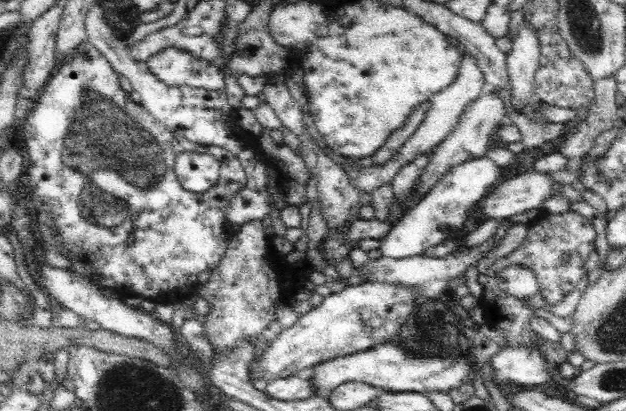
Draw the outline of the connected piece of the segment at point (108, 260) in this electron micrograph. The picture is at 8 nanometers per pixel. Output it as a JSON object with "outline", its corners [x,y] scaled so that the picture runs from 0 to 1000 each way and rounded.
{"outline":[[[142,97],[131,102],[120,117],[117,144],[101,156],[99,165],[85,178],[80,195],[73,202],[62,231],[50,251],[50,263],[42,277],[38,307],[38,341],[42,367],[46,375],[46,409],[38,428],[42,457],[45,462],[48,491],[58,516],[72,511],[85,528],[91,564],[85,567],[86,582],[96,594],[101,606],[110,611],[110,628],[120,645],[118,662],[137,672],[147,691],[152,691],[160,703],[174,701],[187,720],[187,727],[200,723],[232,723],[248,737],[267,737],[280,742],[281,737],[302,737],[305,715],[315,701],[315,691],[323,689],[323,679],[343,647],[353,637],[353,628],[359,623],[367,569],[363,564],[359,511],[366,501],[366,491],[382,462],[395,445],[395,426],[382,394],[366,365],[353,358],[339,358],[334,370],[351,392],[350,433],[347,443],[324,470],[305,467],[296,462],[280,426],[278,399],[281,380],[299,370],[308,370],[308,350],[299,345],[292,336],[292,345],[286,350],[276,321],[264,309],[257,297],[251,294],[246,282],[230,268],[225,253],[217,253],[212,238],[193,217],[190,207],[192,180],[184,175],[177,156],[171,148],[166,131],[155,122]]]}

